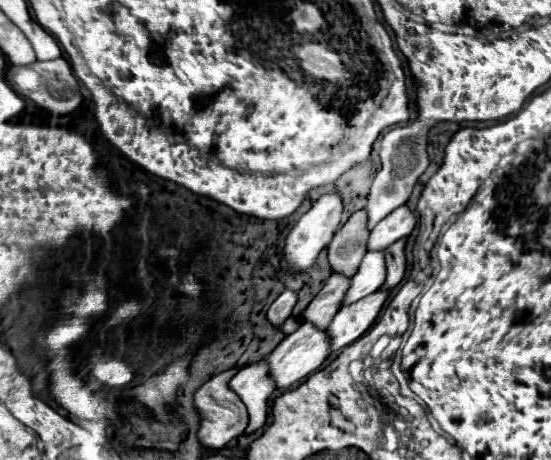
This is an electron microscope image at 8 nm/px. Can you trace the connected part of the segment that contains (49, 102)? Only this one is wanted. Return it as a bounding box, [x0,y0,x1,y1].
[24,58,80,114]

